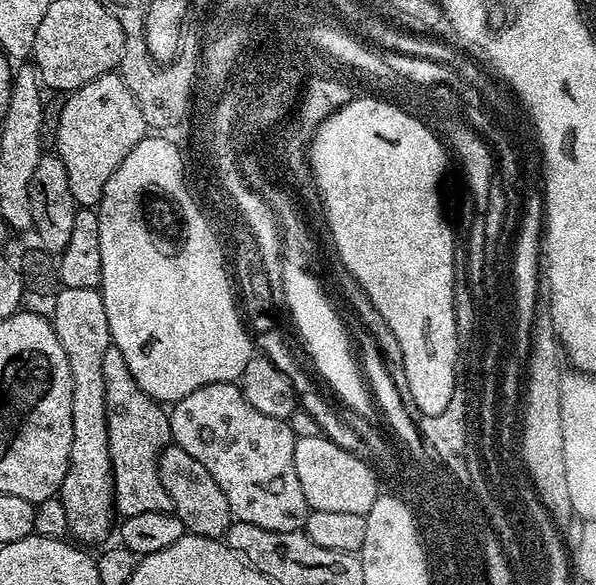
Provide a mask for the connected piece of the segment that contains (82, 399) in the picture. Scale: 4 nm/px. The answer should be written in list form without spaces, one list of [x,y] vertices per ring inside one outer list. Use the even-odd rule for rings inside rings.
[[[62,287],[52,298],[54,314],[48,320],[68,355],[72,371],[72,451],[60,496],[75,542],[102,541],[116,525],[114,472],[108,451],[108,415],[104,399],[104,351],[111,345],[108,315],[98,289]],[[111,528],[111,529],[110,529]]]

